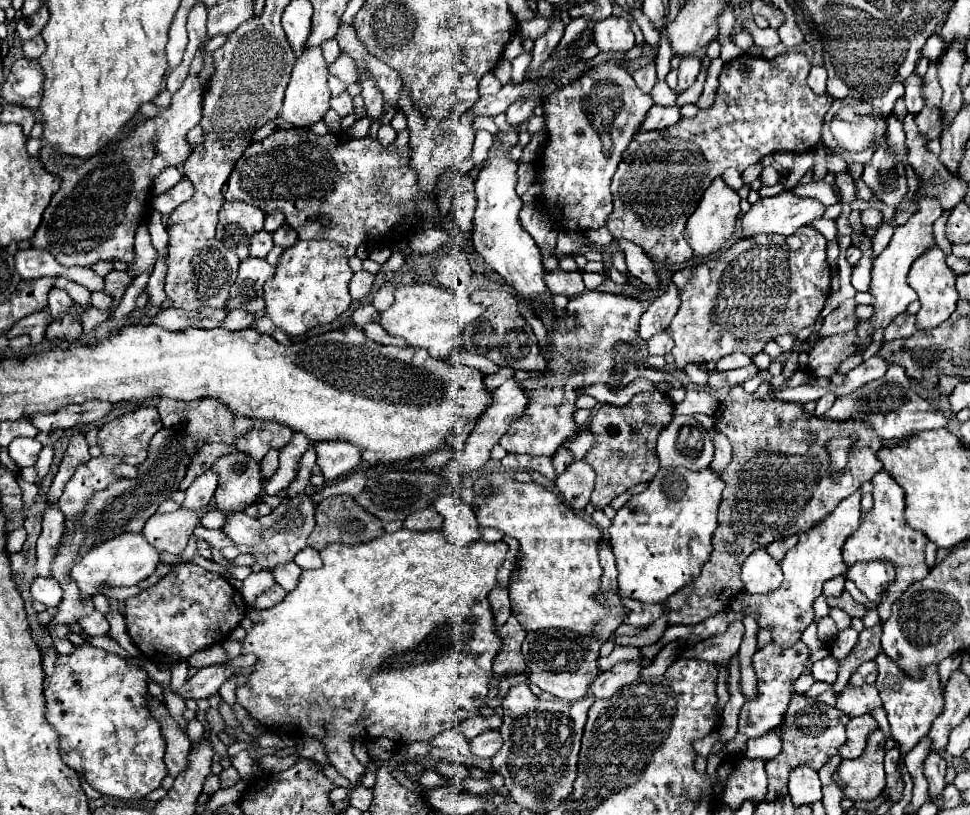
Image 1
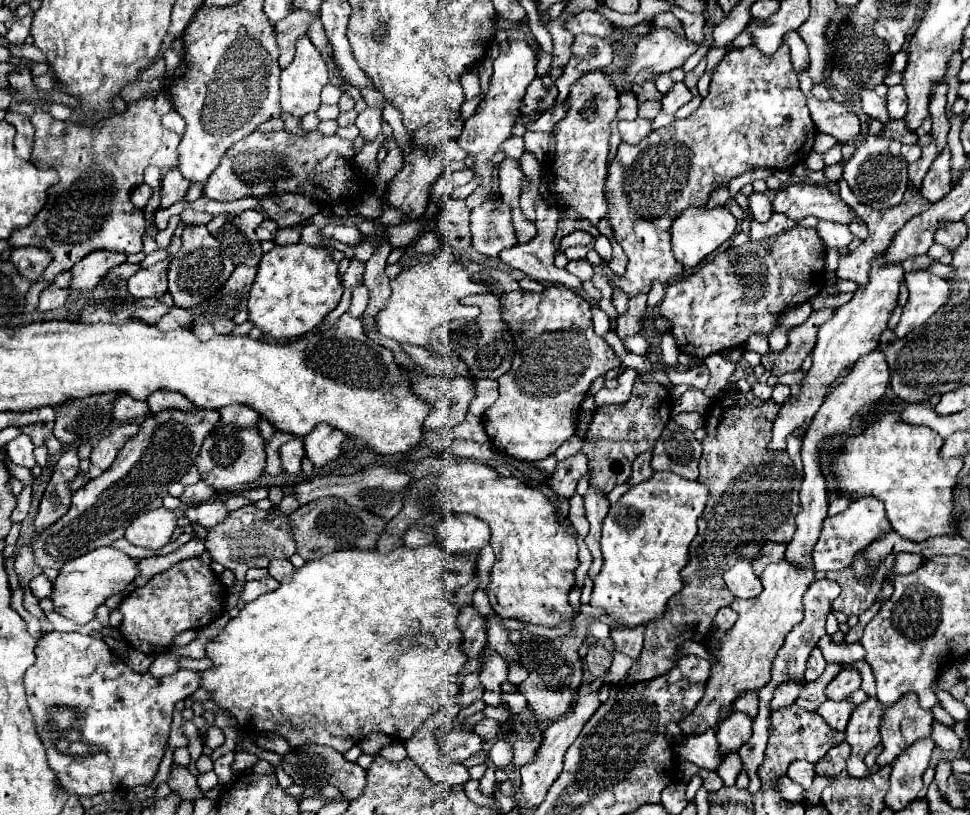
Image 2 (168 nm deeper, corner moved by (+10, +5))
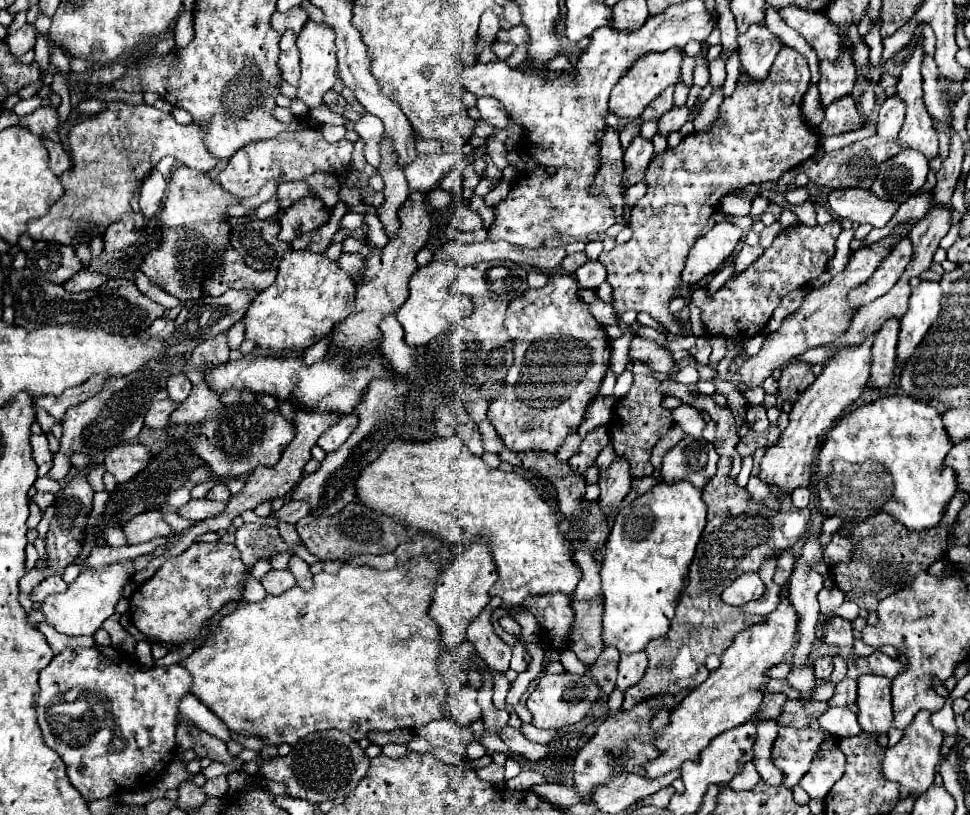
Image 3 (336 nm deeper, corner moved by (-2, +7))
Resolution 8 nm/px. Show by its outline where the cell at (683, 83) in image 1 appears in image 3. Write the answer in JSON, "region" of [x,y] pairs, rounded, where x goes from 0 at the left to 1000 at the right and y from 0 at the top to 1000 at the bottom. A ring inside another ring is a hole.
{"region":[[[693,130],[680,147],[678,147],[678,162],[680,164],[691,164],[693,160],[699,160],[705,150],[709,150],[711,142],[711,133],[705,130]]]}

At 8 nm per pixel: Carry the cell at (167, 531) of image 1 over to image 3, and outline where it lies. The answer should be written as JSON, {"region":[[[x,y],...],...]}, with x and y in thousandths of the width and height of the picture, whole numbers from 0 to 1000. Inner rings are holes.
{"region":[[[157,626],[138,633],[130,645],[128,655],[132,660],[132,667],[144,667],[144,665],[155,665],[159,660],[169,660],[177,655],[177,648],[171,643],[167,628]]]}

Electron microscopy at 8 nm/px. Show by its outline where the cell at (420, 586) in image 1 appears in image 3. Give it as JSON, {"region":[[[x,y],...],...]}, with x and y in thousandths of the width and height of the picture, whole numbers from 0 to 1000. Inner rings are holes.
{"region":[[[427,682],[419,692],[408,694],[404,699],[388,699],[384,694],[367,694],[367,692],[353,692],[348,704],[338,704],[330,702],[324,707],[324,719],[322,724],[311,724],[309,719],[299,721],[297,726],[289,731],[274,731],[270,739],[264,741],[247,741],[237,756],[231,756],[225,766],[225,773],[196,802],[188,815],[196,822],[200,829],[198,837],[198,852],[214,866],[233,891],[237,898],[245,898],[249,903],[266,903],[274,913],[287,915],[291,910],[295,913],[305,913],[309,906],[313,906],[320,898],[328,896],[351,896],[363,903],[365,910],[371,910],[373,906],[379,903],[379,898],[404,898],[404,896],[414,896],[414,893],[433,893],[445,883],[458,881],[458,856],[462,849],[458,847],[458,837],[454,832],[454,825],[449,822],[452,807],[456,802],[456,785],[454,785],[454,768],[443,761],[443,724],[447,712],[452,709],[452,697],[454,690],[445,690],[441,682]]]}

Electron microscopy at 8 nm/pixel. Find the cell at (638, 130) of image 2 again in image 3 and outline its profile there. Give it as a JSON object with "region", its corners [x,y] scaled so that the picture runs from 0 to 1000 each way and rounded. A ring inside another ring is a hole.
{"region":[[[656,164],[654,172],[649,174],[645,189],[643,189],[643,201],[645,201],[645,216],[647,221],[643,223],[645,228],[656,226],[662,221],[662,213],[674,189],[672,172],[666,172],[662,164]]]}

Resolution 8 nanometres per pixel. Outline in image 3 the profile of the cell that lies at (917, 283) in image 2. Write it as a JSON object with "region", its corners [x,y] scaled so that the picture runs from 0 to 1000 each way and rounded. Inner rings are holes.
{"region":[[[951,344],[944,353],[940,353],[938,378],[928,393],[928,415],[924,429],[928,447],[932,447],[942,434],[942,427],[951,420],[957,402],[965,395],[969,385],[969,368],[971,353],[967,346]]]}

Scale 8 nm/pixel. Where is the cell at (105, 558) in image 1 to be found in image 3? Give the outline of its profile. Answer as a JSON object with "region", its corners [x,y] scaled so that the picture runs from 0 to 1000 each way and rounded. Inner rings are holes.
{"region":[[[124,690],[107,692],[101,697],[89,697],[70,719],[70,724],[66,729],[54,729],[45,736],[43,751],[47,753],[47,763],[64,778],[95,780],[105,768],[105,763],[118,753],[118,744],[126,734],[126,724],[134,714],[134,709],[136,709],[136,704]]]}

